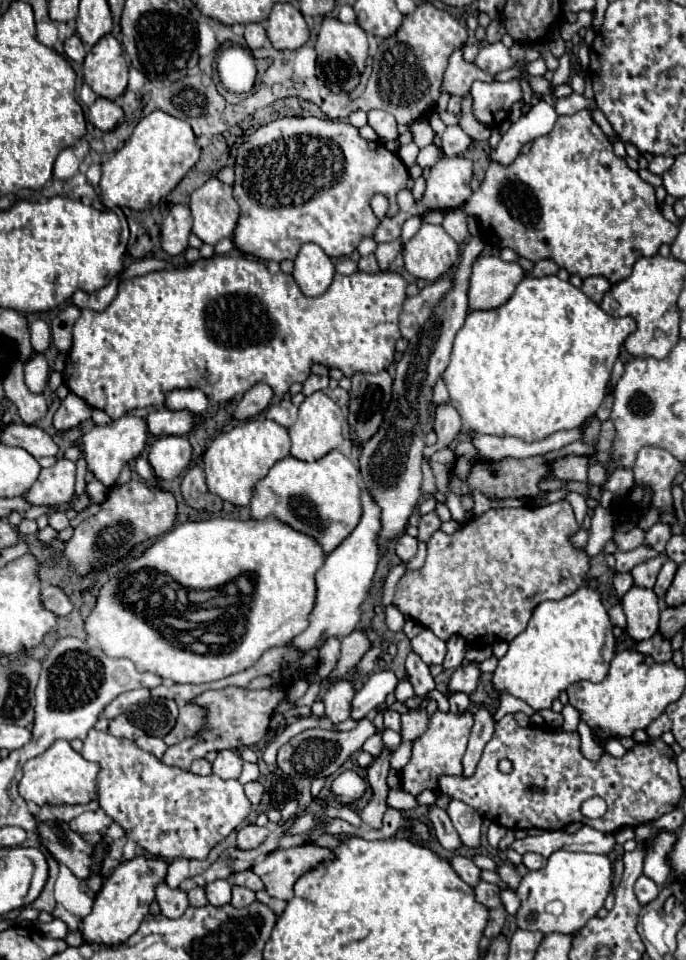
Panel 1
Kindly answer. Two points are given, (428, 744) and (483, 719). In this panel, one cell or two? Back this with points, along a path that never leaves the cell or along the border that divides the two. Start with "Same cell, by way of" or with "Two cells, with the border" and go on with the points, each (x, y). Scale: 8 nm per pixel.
Two cells, with the border (463, 775), (463, 757), (466, 753), (469, 737), (474, 725), (473, 712)

